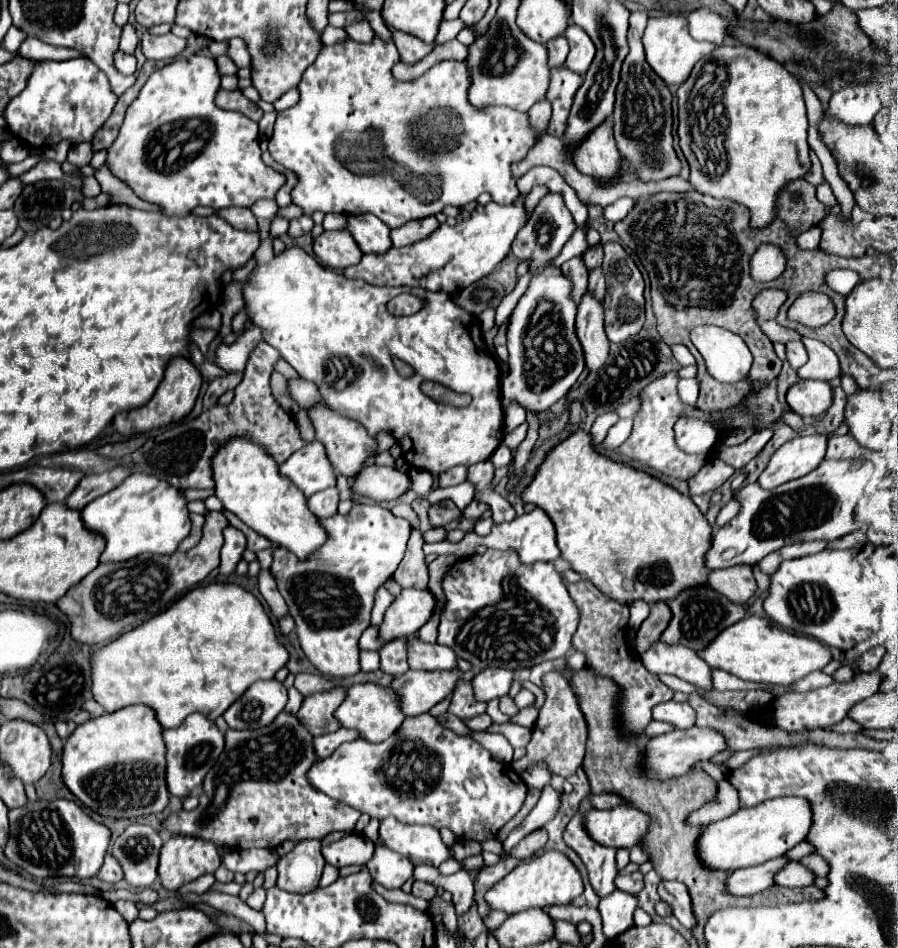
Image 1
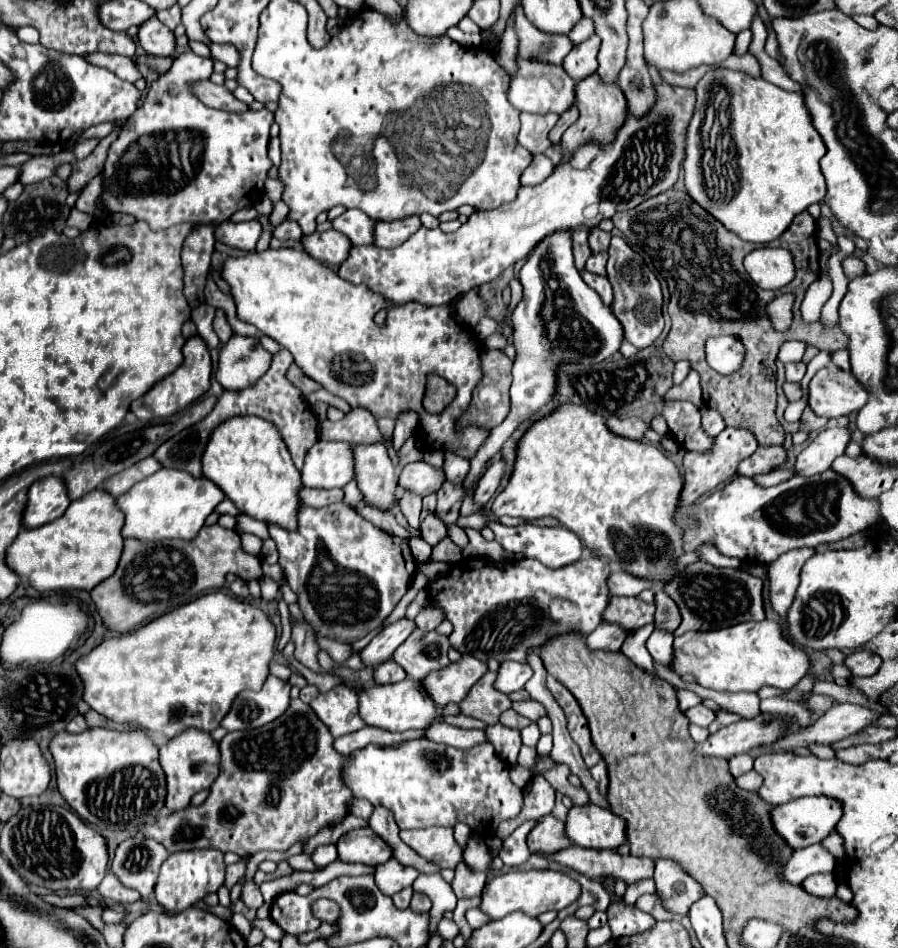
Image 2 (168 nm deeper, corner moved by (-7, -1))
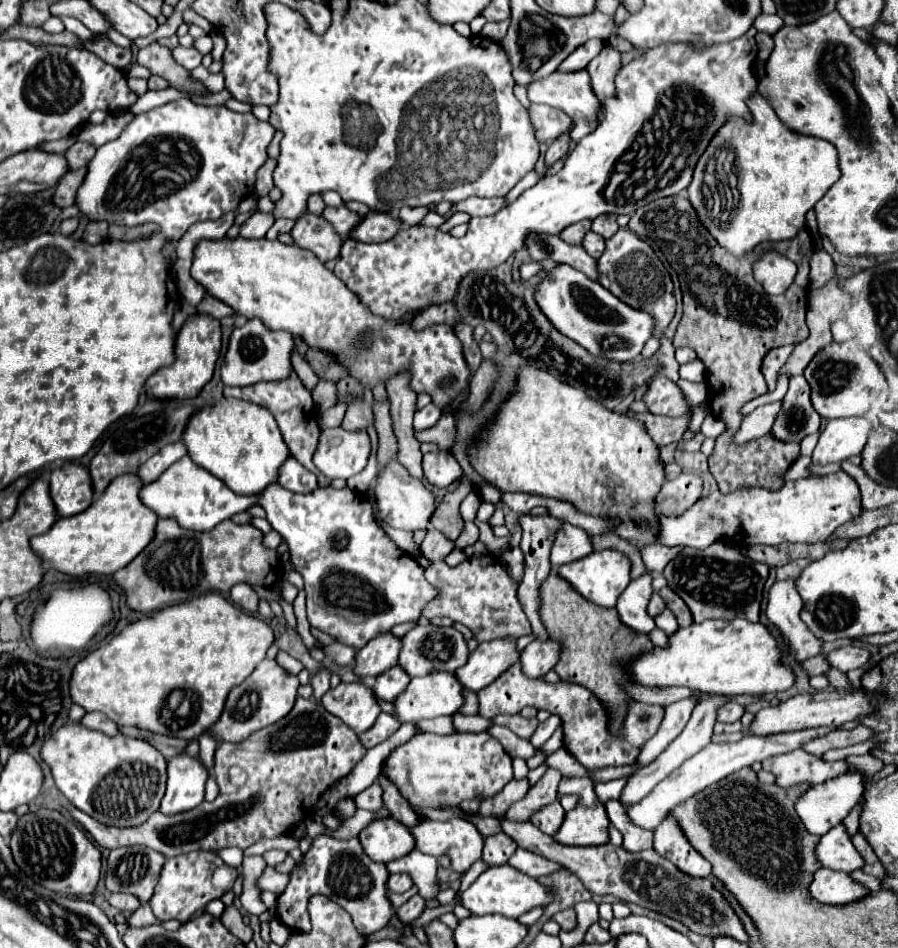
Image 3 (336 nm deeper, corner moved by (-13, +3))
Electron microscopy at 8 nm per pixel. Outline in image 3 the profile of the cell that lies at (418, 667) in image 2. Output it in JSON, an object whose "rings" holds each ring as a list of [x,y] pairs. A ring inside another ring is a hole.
{"rings":[[[419,623],[401,637],[401,655],[397,663],[409,677],[419,677],[433,671],[455,671],[457,667],[465,665],[467,659],[469,659],[467,641],[457,629],[435,627],[431,623]]]}

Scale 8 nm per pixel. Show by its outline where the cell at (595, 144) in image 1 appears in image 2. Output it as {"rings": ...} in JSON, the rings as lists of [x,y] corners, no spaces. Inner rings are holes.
{"rings":[[[597,73],[575,85],[575,101],[577,101],[577,107],[581,111],[581,117],[561,137],[561,161],[559,161],[559,165],[567,163],[571,159],[571,155],[583,145],[589,145],[589,143],[611,145],[615,139],[615,131],[619,131],[619,127],[623,127],[623,123],[627,119],[625,95],[621,93],[621,89],[617,85],[605,85]]]}

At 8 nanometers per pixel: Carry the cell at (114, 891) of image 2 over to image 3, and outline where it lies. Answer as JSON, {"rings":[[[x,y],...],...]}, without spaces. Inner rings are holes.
{"rings":[[[117,893],[117,895],[109,895],[109,903],[113,907],[117,907],[119,911],[127,911],[127,913],[133,913],[139,909],[139,901],[133,897],[133,895],[127,895],[127,893]]]}

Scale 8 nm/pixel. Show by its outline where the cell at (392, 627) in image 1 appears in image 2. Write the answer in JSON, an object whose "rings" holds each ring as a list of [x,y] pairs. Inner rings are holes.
{"rings":[[[403,617],[403,619],[399,619],[399,621],[391,623],[391,625],[387,625],[387,627],[385,627],[379,635],[375,635],[375,637],[371,639],[371,643],[359,653],[359,655],[363,657],[363,663],[375,667],[375,665],[379,665],[379,663],[391,659],[393,651],[395,651],[415,629],[417,629],[415,621],[413,621],[413,619],[407,619],[407,617]]]}

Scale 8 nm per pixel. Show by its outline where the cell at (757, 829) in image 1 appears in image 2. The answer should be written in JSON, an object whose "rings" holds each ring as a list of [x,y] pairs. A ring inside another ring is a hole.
{"rings":[[[799,797],[771,809],[771,823],[775,831],[793,851],[809,847],[813,843],[821,843],[835,829],[839,819],[841,819],[841,805],[829,797]]]}

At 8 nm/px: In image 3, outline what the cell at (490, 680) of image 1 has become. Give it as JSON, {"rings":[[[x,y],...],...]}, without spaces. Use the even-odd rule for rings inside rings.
{"rings":[[[555,639],[533,641],[521,653],[521,665],[531,679],[547,675],[561,657],[561,643]]]}

